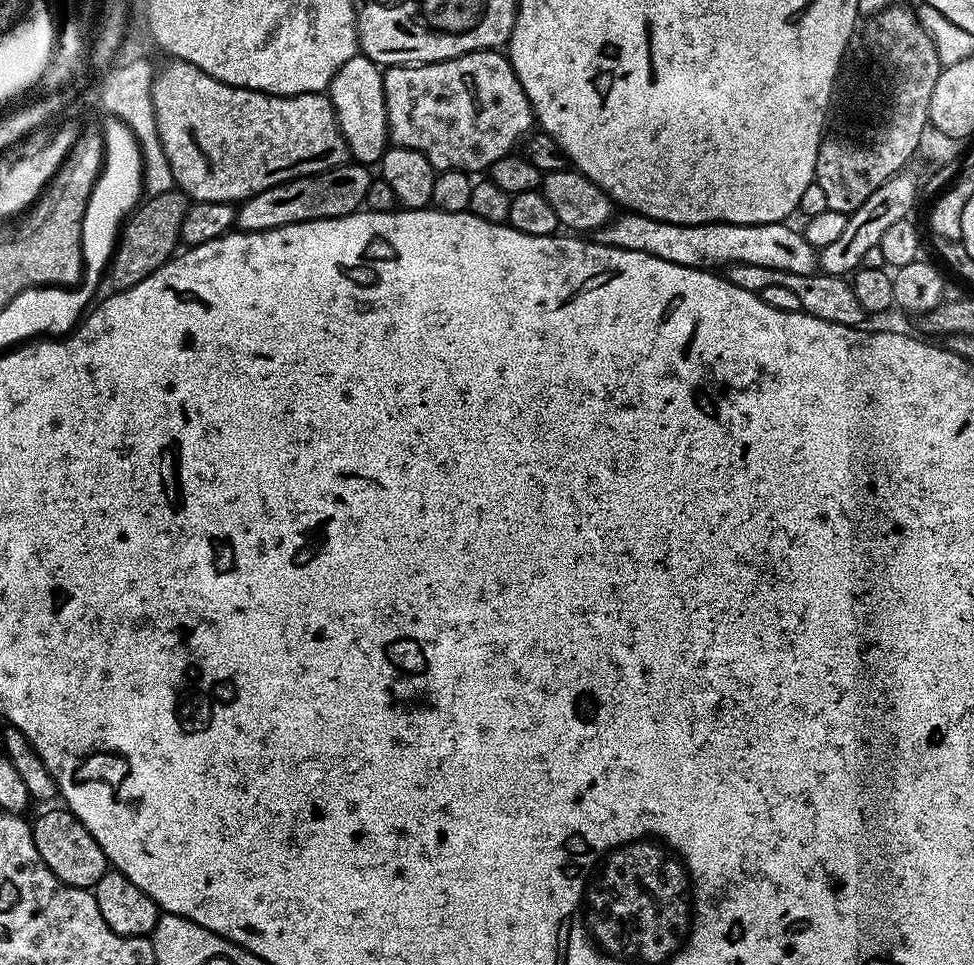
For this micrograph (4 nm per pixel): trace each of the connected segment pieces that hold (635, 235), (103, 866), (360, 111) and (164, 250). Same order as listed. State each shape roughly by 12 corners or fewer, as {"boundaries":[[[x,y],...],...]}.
{"boundaries":[[[637,212],[598,244],[687,268],[749,264],[799,276],[818,252],[799,227],[675,224]],[[67,807],[31,821],[42,862],[89,890],[110,865]],[[358,54],[326,89],[355,163],[390,147],[384,72]],[[148,196],[124,221],[106,272],[133,288],[172,259],[190,197]]]}

